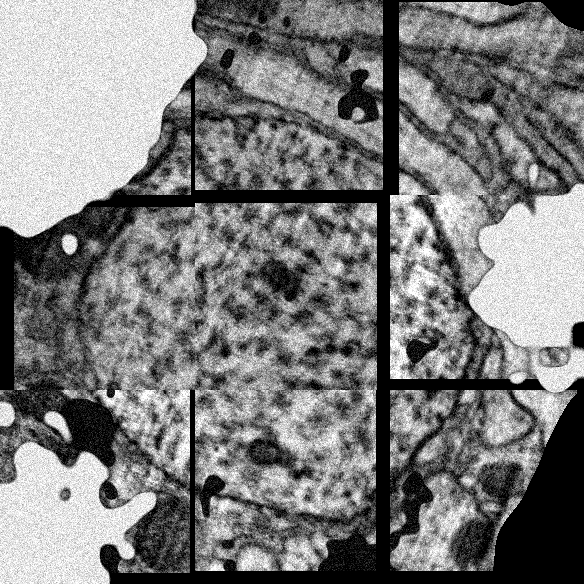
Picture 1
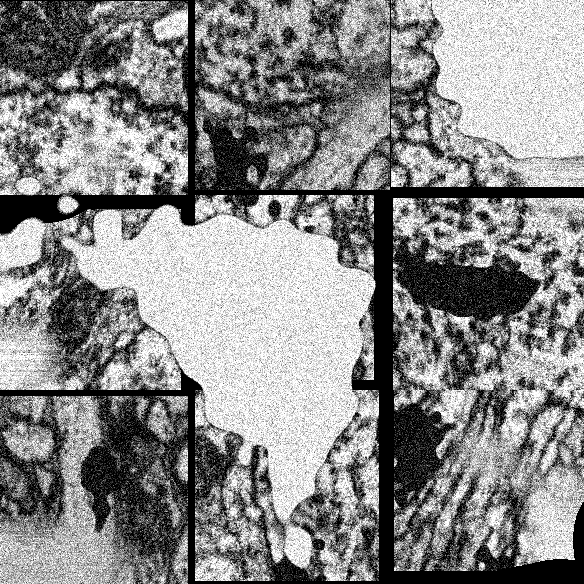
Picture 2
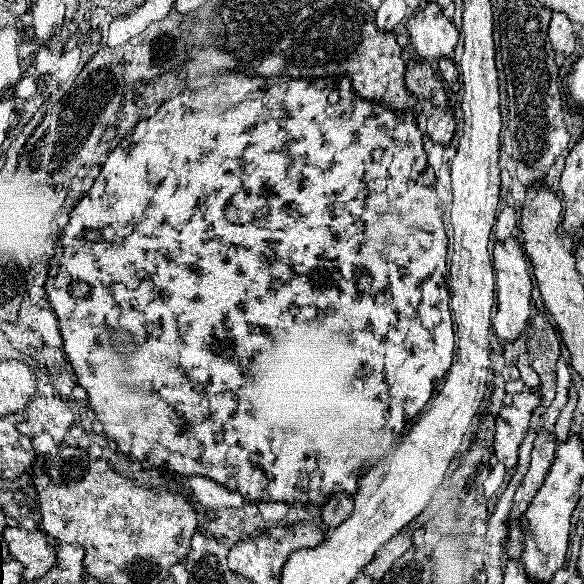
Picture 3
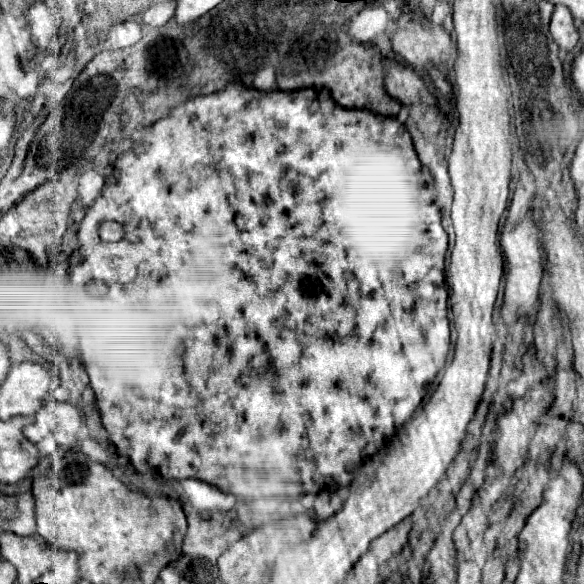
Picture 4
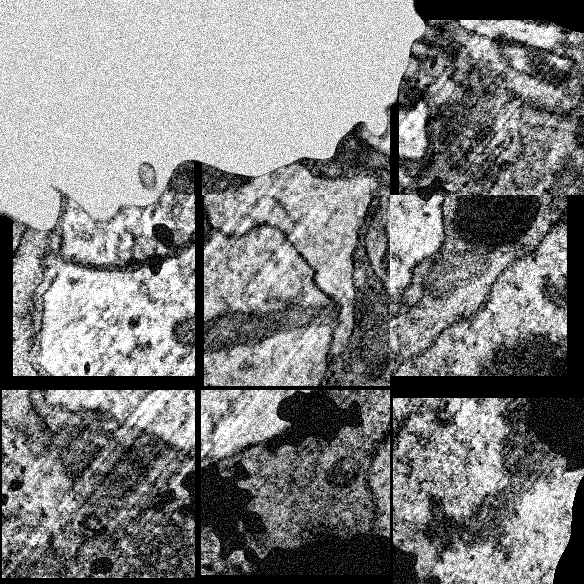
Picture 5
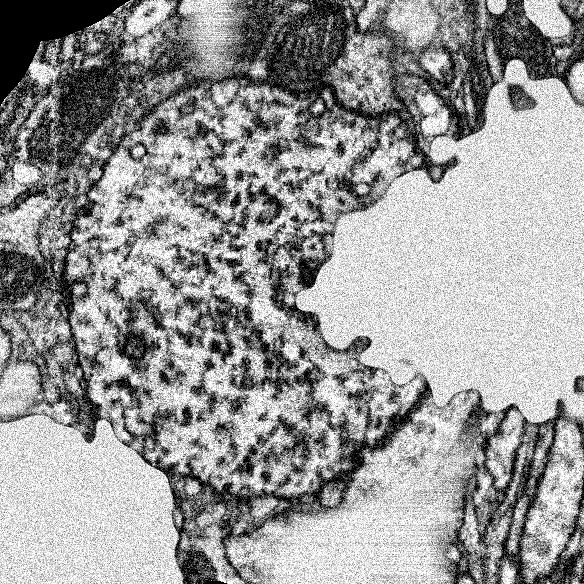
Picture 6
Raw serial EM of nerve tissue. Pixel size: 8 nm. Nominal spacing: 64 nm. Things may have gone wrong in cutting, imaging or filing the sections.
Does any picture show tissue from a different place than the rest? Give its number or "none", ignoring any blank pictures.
5

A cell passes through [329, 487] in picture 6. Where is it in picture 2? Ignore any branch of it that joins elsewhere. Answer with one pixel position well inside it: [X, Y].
[333, 111]

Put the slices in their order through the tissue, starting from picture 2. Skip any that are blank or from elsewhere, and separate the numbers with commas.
2, 4, 3, 1, 6

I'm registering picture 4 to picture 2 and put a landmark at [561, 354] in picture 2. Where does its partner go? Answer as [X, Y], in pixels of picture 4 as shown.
[367, 350]

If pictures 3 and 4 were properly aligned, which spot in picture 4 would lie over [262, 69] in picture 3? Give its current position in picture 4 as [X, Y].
[256, 80]

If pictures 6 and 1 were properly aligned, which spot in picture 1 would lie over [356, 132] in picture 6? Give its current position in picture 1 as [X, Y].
[176, 171]

